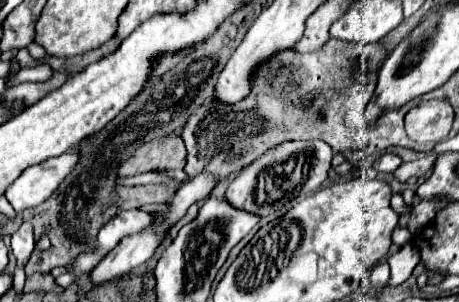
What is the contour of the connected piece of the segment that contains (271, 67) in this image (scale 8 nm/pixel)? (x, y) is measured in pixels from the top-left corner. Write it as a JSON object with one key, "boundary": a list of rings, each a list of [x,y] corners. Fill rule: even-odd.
{"boundary":[[[330,38],[324,48],[312,54],[296,54],[294,50],[276,54],[272,62],[256,70],[254,90],[248,98],[244,98],[244,102],[230,106],[208,98],[188,118],[182,128],[182,140],[188,150],[188,164],[184,172],[188,178],[194,178],[202,172],[224,178],[256,160],[256,156],[268,148],[274,148],[286,140],[322,140],[330,144],[334,152],[362,150],[366,146],[370,146],[370,152],[382,152],[388,146],[404,146],[426,152],[428,148],[424,144],[412,142],[404,132],[404,116],[416,102],[390,112],[374,128],[362,126],[352,130],[342,124],[344,112],[350,108],[362,108],[372,98],[382,56],[384,48],[380,42],[352,44],[336,38]],[[308,92],[318,92],[320,96],[310,106],[300,106],[300,96]]]}

